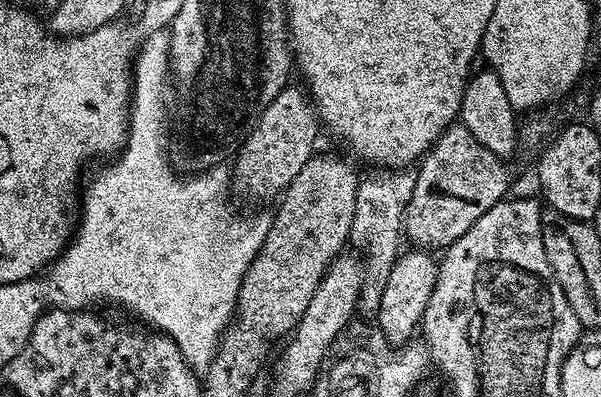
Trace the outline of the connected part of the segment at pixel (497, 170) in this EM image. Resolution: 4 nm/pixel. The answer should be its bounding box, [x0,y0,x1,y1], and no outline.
[404,123,510,250]

